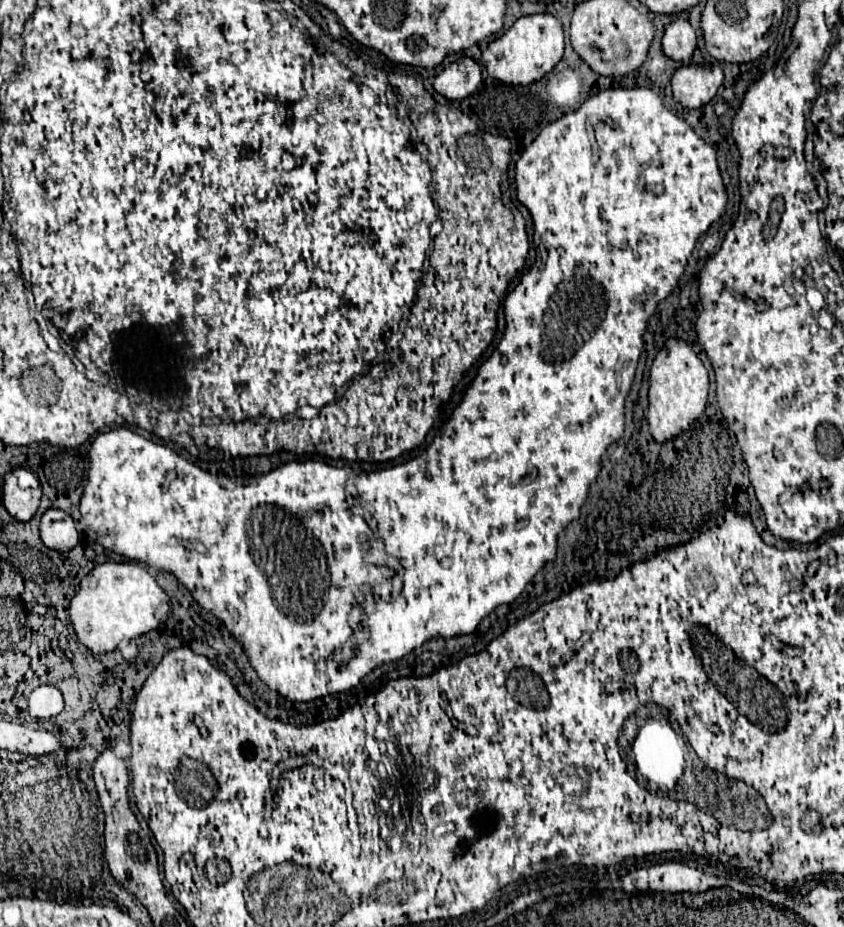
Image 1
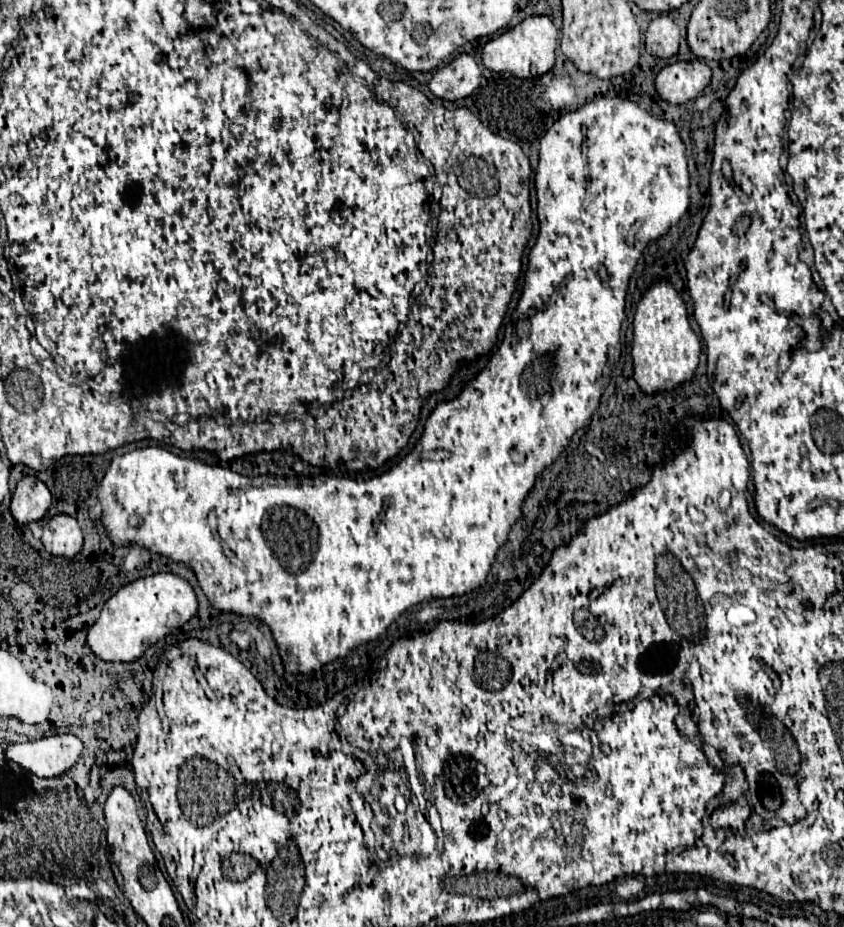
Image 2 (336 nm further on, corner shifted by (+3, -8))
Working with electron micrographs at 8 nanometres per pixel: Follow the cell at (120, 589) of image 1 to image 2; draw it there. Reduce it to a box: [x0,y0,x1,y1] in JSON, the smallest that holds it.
[88,573,198,661]

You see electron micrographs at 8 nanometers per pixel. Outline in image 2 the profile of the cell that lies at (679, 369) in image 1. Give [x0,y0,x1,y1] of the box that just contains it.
[632,279,700,393]

